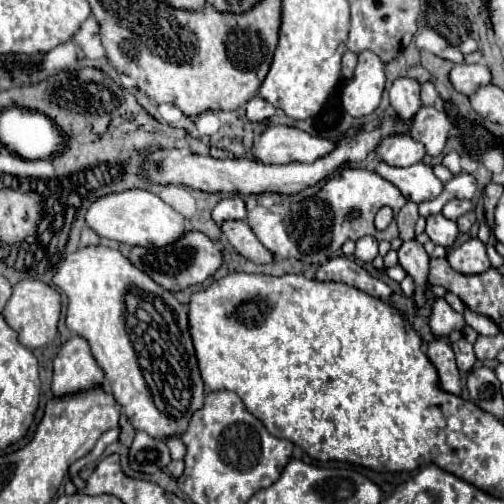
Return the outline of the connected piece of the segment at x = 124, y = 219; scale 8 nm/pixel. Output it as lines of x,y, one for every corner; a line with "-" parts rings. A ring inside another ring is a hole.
123,190
97,198
87,214
85,222
101,238
125,242
131,246
167,246
185,232
185,218
149,190

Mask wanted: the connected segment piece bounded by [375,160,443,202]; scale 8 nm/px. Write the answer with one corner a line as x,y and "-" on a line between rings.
377,160
375,172
385,180
389,180
391,184
395,184
401,190
401,194
413,202
431,200
439,196
443,190
443,182
437,180
431,166
423,162
413,164
409,168
397,168
397,166
385,164
383,160

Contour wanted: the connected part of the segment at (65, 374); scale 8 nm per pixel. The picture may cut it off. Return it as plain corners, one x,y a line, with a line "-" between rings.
71,336
53,360
53,394
65,396
105,382
105,374
91,354
89,342
81,336

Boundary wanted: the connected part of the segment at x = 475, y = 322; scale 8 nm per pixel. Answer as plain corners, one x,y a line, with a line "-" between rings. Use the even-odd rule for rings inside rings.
465,308
463,318
465,318
465,322
467,322
477,334
483,334
483,336
495,336
495,334
499,334
499,328
497,328
497,324
495,324
491,318
485,318
485,316
469,310
469,308

